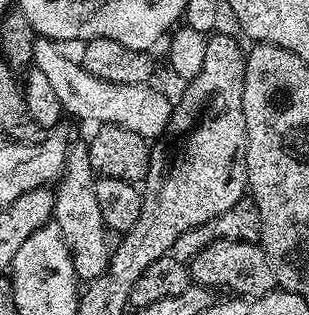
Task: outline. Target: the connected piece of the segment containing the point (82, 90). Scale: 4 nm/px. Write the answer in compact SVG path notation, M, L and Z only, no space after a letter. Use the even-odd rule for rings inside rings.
M35 38L33 66L46 74L67 116L79 115L82 119L91 119L94 125L115 123L124 129L132 129L132 133L140 133L147 141L154 141L157 135L165 133L170 123L170 99L164 92L145 83L128 85L104 81L88 73L77 58L69 59L58 50L60 47L55 40Z

